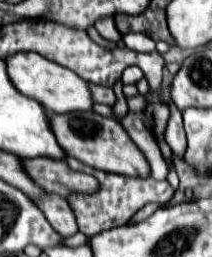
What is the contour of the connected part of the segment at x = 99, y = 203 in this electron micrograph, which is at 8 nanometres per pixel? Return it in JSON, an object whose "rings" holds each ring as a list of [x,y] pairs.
{"rings":[[[68,158],[66,160],[68,166],[72,170],[80,170],[80,172],[86,172],[86,174],[92,174],[94,178],[98,178],[100,182],[100,190],[94,194],[94,196],[70,196],[68,202],[78,218],[78,228],[80,232],[84,232],[86,236],[94,236],[102,230],[108,230],[108,228],[114,228],[114,226],[124,226],[142,206],[150,204],[150,202],[156,202],[156,204],[166,204],[172,200],[174,196],[174,188],[168,184],[168,182],[158,182],[158,180],[152,180],[150,178],[130,178],[130,176],[120,176],[120,174],[110,174],[110,172],[102,172],[102,170],[96,170],[96,168],[90,168],[82,162],[78,162],[76,158]]]}

